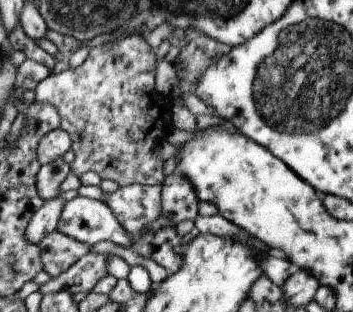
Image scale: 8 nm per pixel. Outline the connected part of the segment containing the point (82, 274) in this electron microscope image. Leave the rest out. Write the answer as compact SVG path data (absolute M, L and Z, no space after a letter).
M90 251L81 256L70 268L61 272L58 276L49 277L43 285L39 285L38 292L42 295L58 291L66 291L69 295L78 294L78 292L80 294L89 293L98 280L102 280L104 276L108 275L106 265L107 258L103 254Z

